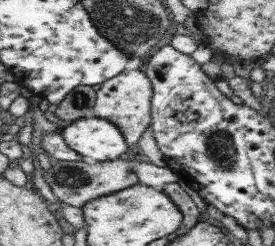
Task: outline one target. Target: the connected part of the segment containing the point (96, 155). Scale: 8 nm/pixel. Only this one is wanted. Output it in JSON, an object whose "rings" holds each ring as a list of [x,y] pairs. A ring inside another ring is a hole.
{"rings":[[[82,118],[67,124],[61,133],[72,149],[91,161],[118,160],[134,150],[119,125],[108,118]]]}

